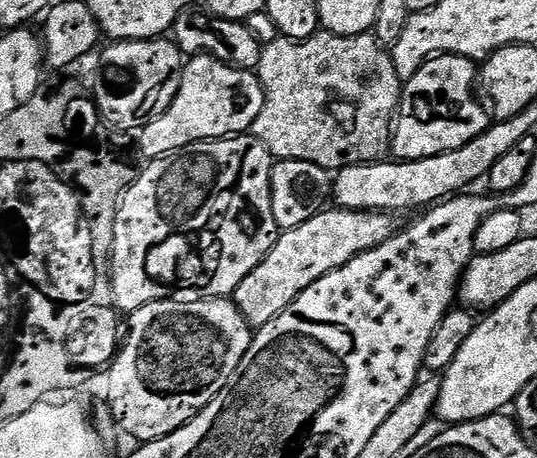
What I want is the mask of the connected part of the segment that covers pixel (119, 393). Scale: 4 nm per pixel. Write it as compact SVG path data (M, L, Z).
M234 299L198 300L197 302L177 302L162 300L141 310L130 313L131 329L126 329L125 339L117 355L106 369L107 400L112 417L120 429L124 428L135 442L160 440L185 426L221 390L234 381L241 362L251 345L253 329L235 305Z

